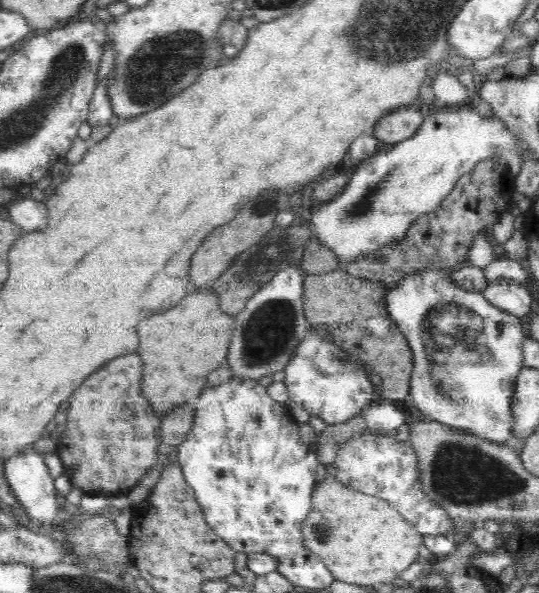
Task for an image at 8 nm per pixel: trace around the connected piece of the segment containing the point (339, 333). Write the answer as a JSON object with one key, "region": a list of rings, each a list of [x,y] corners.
{"region":[[[339,267],[321,276],[307,275],[303,288],[304,313],[310,327],[320,324],[328,326],[328,338],[348,353],[351,361],[367,365],[382,378],[383,385],[377,390],[379,400],[396,402],[411,394],[410,378],[413,375],[414,358],[408,342],[394,341],[401,331],[390,331],[390,341],[382,343],[380,337],[366,329],[366,323],[372,317],[384,317],[388,323],[392,323],[386,309],[384,287],[372,280],[354,277]]]}

